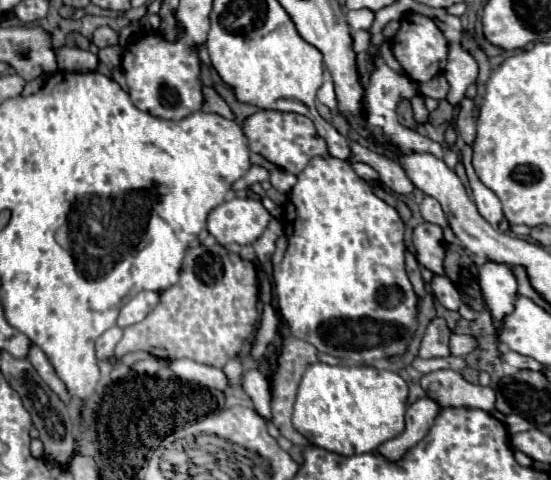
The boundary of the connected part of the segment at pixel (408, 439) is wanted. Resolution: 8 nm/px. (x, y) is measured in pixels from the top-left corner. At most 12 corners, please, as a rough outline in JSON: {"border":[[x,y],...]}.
{"border":[[418,398],[406,410],[406,428],[378,446],[400,460],[432,428],[440,412],[434,398]]}

